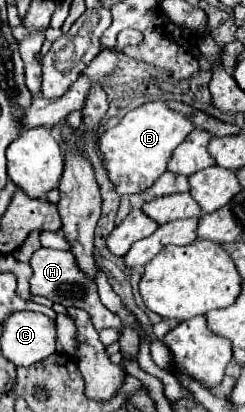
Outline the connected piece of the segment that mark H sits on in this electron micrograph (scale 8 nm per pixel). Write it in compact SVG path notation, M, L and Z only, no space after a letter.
M40 248L32 254L30 258L30 266L32 266L32 278L30 278L30 294L34 296L44 296L48 300L52 300L54 304L62 304L66 308L76 306L82 308L90 314L92 324L96 330L104 330L104 328L114 328L114 330L122 330L124 324L122 320L110 312L98 298L98 288L96 284L86 278L80 268L76 266L76 260L72 256L72 252L62 252L62 250L52 250L52 248Z

